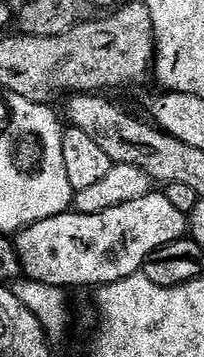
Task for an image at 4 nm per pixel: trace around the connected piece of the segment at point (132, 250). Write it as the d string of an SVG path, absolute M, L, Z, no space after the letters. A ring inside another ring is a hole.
M151 194L100 214L61 212L59 216L22 229L17 233L16 247L29 279L63 290L94 290L139 275L147 260L162 248L183 239L187 232L188 217L180 214L164 194Z

